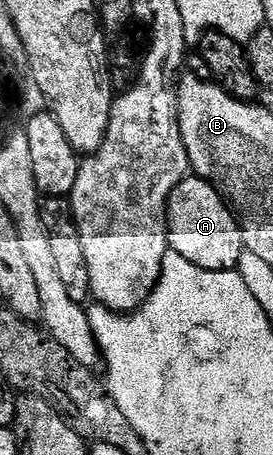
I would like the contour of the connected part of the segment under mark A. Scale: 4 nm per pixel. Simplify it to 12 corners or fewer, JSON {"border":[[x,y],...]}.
{"border":[[203,178],[166,204],[169,249],[205,270],[232,270],[238,219]]}

